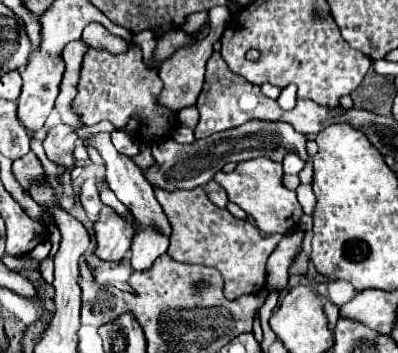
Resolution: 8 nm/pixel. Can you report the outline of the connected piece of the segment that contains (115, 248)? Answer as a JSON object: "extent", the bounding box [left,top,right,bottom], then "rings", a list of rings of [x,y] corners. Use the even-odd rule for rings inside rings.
{"extent":[94,206,138,262],"rings":[[[102,206],[98,220],[94,222],[94,254],[104,262],[122,262],[130,254],[132,238],[138,234],[134,222],[120,218],[112,208]]]}

